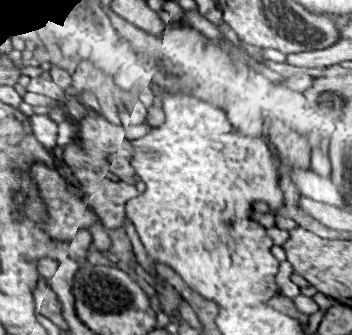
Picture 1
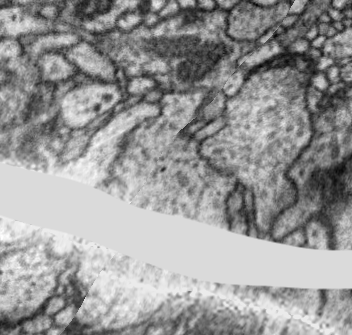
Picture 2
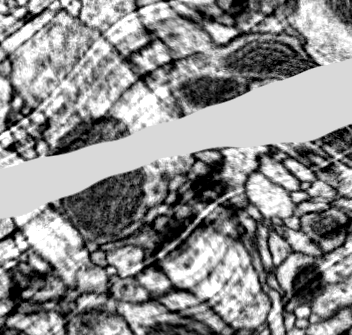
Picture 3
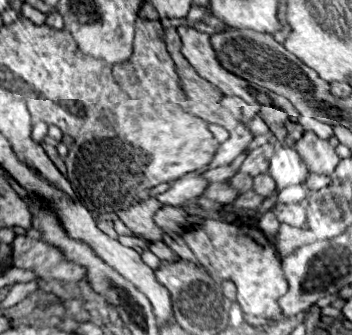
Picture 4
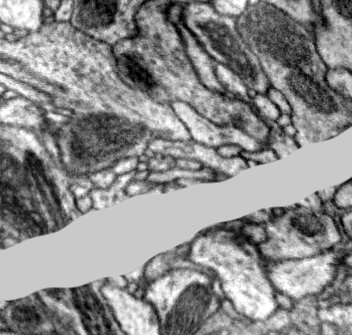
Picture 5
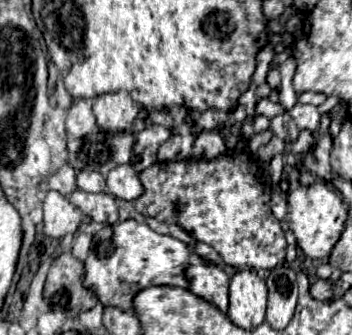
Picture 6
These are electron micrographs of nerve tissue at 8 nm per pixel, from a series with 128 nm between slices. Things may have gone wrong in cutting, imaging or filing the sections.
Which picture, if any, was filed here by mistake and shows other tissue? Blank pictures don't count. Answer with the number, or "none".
6

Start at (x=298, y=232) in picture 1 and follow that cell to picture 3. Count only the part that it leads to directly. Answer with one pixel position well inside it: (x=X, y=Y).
(x=328, y=303)

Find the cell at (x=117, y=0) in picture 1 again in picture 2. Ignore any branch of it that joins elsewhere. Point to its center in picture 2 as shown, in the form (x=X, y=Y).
(x=187, y=1)

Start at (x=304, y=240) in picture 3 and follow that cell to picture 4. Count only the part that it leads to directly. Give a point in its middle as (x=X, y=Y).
(x=295, y=215)

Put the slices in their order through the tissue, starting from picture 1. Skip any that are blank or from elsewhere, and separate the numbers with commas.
1, 2, 3, 4, 5

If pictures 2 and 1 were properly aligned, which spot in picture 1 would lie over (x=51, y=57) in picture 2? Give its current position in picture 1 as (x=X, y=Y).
(x=316, y=71)

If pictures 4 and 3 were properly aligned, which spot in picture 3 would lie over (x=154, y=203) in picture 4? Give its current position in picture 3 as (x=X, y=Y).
(x=156, y=220)

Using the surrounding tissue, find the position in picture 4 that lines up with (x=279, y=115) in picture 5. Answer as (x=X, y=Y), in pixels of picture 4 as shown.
(x=324, y=126)

